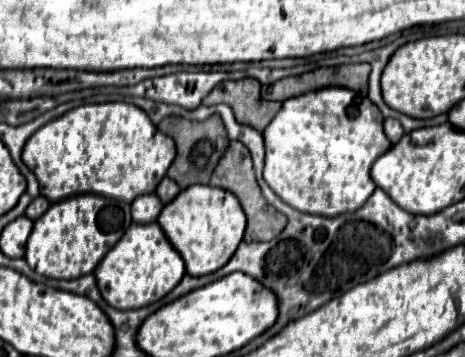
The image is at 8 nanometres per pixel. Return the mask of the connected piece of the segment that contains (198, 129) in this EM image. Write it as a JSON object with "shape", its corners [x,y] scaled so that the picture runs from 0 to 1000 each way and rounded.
{"shape":[[[458,319],[454,331],[445,331],[437,342],[398,336],[389,325],[359,325],[342,342],[338,359],[351,375],[368,381],[381,409],[381,437],[376,437],[368,471],[359,476],[359,493],[372,499],[385,515],[385,527],[402,527],[406,515],[449,515],[454,482],[462,476],[462,459],[475,448],[475,437],[492,403],[475,325]]]}

